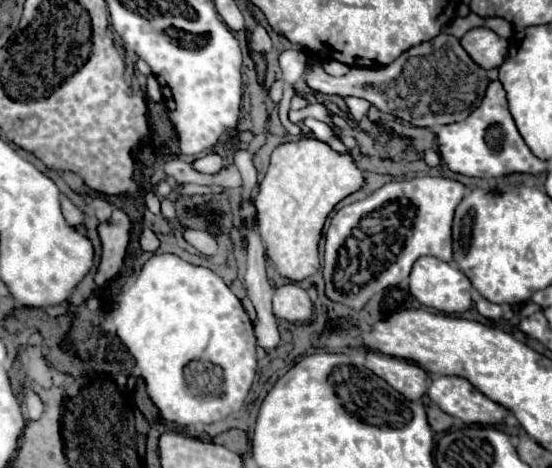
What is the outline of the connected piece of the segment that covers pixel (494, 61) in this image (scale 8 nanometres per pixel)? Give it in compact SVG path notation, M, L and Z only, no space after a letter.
M485 26L471 28L459 42L473 62L485 70L499 66L507 58L509 42Z

